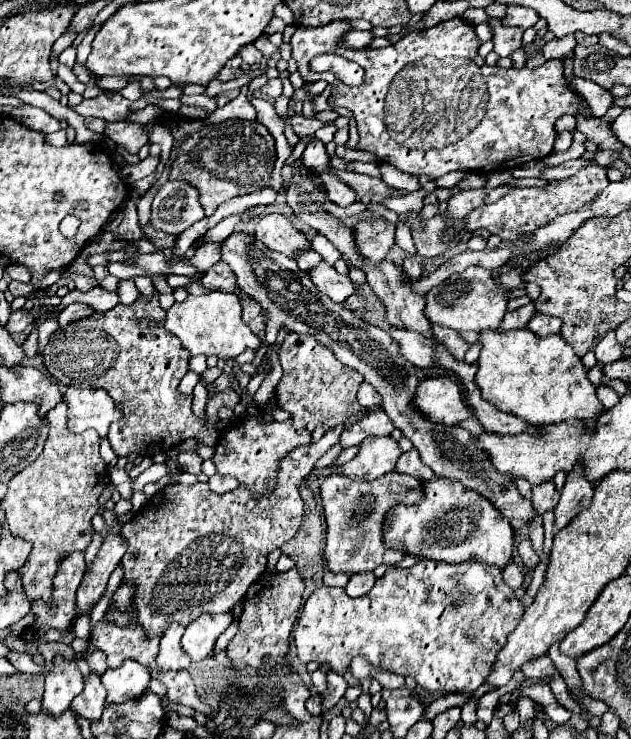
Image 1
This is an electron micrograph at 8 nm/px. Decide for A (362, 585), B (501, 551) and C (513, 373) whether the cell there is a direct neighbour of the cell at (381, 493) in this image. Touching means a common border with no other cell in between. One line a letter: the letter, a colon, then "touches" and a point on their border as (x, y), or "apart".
A: touches (361, 572)
B: touches (388, 516)
C: apart

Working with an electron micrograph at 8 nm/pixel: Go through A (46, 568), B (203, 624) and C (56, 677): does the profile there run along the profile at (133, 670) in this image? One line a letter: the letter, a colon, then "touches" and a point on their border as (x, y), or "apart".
A: apart
B: apart
C: apart

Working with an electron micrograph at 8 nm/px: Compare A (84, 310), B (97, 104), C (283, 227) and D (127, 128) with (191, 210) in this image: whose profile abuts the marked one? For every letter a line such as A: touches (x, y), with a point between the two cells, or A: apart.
A: apart
B: apart
C: apart
D: apart

